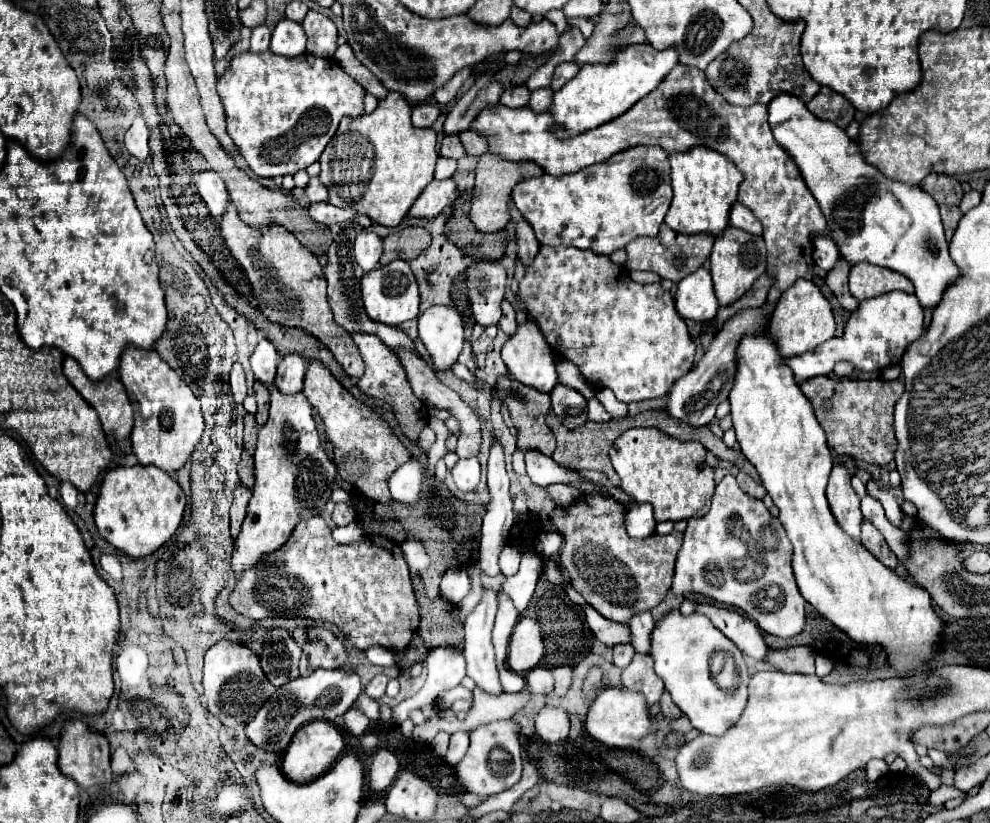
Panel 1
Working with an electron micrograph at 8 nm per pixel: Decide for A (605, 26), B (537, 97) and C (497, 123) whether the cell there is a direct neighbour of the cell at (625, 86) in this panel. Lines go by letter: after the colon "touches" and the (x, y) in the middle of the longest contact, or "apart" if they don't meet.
A: touches (604, 62)
B: touches (552, 100)
C: touches (613, 118)

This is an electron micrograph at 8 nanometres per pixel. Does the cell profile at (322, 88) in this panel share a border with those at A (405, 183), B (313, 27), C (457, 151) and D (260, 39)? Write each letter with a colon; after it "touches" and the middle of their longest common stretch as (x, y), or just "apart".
A: touches (336, 129)
B: touches (319, 56)
C: apart
D: touches (258, 53)

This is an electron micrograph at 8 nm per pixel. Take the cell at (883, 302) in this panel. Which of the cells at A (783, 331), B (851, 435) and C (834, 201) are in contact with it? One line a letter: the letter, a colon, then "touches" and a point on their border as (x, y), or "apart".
A: touches (812, 349)
B: touches (814, 377)
C: touches (918, 300)

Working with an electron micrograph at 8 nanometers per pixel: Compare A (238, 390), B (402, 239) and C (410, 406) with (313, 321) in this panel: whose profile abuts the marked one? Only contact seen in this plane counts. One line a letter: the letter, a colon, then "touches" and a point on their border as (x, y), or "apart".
A: apart
B: apart
C: touches (360, 354)

